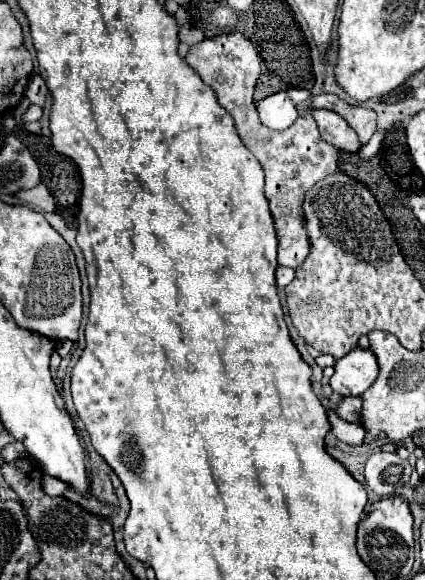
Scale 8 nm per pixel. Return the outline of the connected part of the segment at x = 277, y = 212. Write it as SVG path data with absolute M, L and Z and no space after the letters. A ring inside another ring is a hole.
M233 32L204 39L202 43L190 47L184 61L200 75L206 85L216 91L218 103L232 115L238 137L242 139L244 147L262 165L266 175L266 197L278 235L278 265L296 269L300 261L308 257L310 251L306 223L302 215L304 195L308 189L314 187L316 181L338 171L342 151L320 137L312 115L298 117L294 125L284 131L272 131L260 123L252 99L254 85L260 75L260 57L246 35Z

